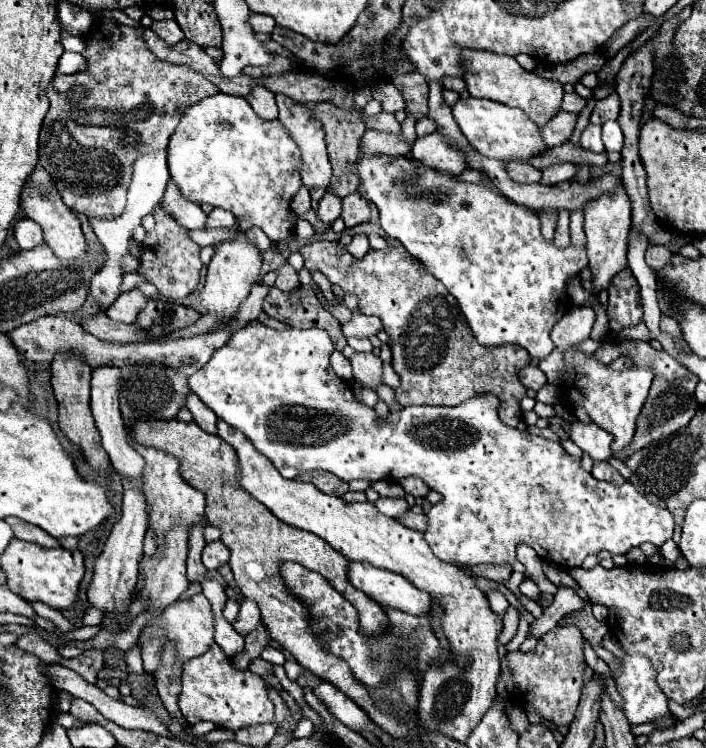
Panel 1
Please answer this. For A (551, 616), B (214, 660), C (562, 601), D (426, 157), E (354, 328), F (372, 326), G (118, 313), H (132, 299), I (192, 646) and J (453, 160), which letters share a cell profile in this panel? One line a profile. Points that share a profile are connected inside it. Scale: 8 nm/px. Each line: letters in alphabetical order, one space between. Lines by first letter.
A C
B
D J
E F
G H
I

